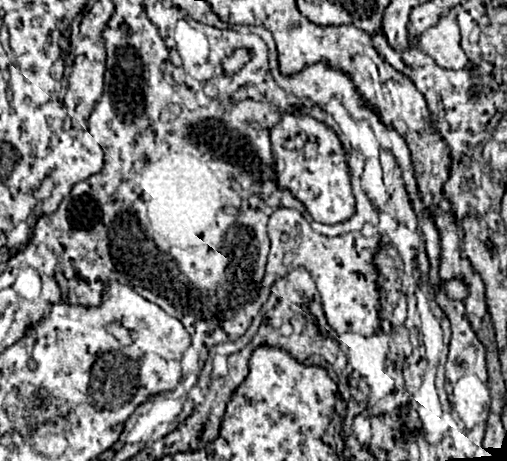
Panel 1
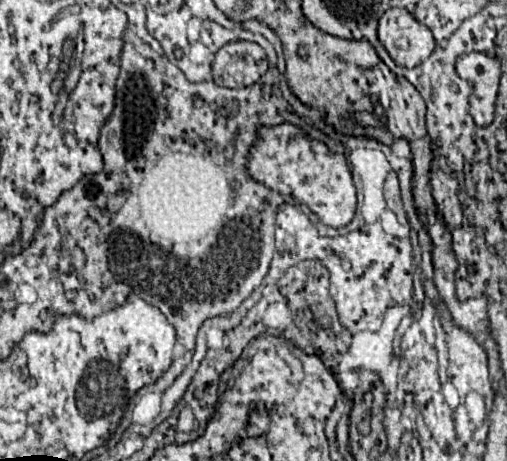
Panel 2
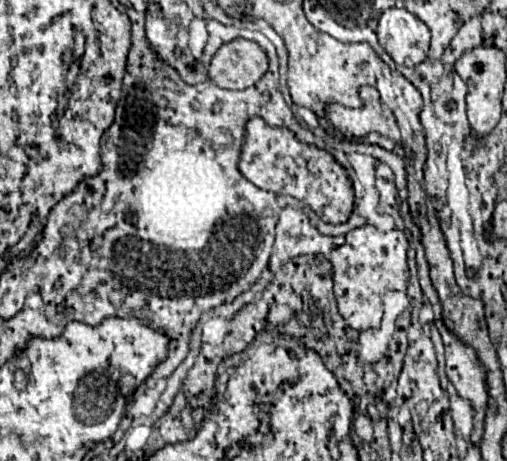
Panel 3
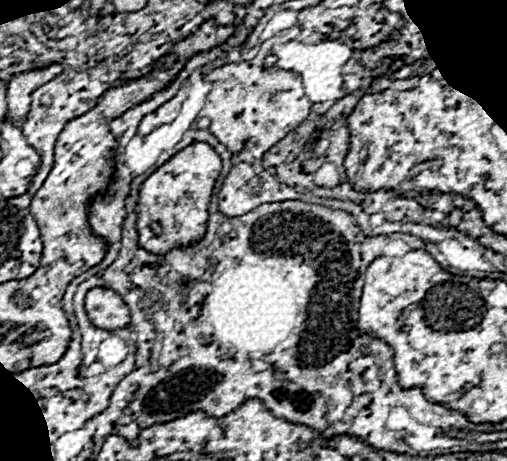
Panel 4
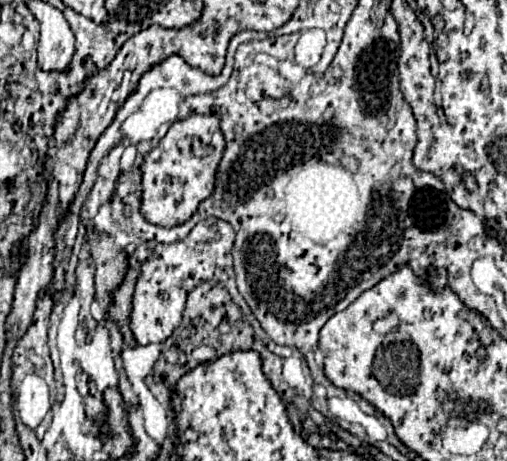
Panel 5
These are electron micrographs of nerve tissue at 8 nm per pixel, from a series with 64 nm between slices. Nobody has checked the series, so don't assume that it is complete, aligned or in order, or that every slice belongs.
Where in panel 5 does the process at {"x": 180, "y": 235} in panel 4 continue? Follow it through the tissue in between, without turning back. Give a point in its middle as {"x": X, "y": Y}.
{"x": 176, "y": 176}

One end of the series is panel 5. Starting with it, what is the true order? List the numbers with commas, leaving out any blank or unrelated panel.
5, 1, 4, 2, 3

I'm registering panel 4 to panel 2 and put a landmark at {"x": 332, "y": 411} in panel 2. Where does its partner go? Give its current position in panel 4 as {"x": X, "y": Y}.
{"x": 388, "y": 87}

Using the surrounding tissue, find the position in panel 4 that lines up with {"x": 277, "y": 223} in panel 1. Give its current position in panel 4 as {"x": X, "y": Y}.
{"x": 239, "y": 205}

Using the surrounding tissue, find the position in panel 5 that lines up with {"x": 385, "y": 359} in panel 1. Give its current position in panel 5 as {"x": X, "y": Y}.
{"x": 115, "y": 363}

